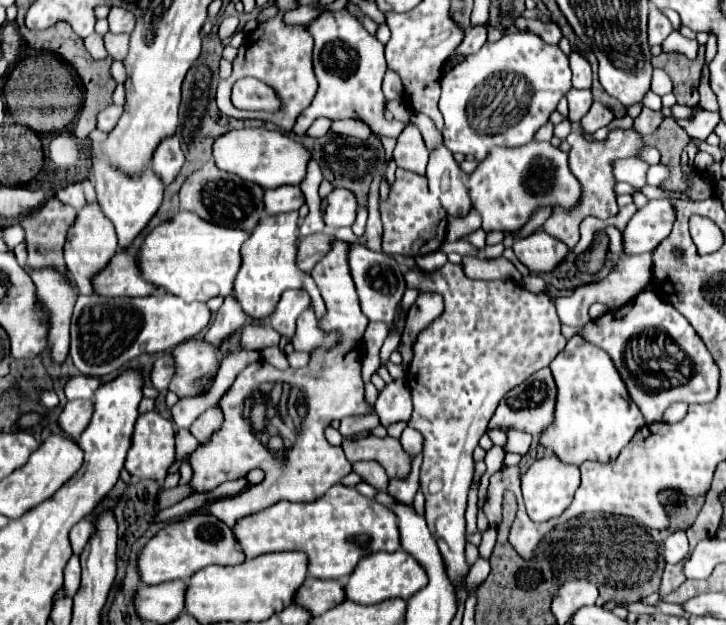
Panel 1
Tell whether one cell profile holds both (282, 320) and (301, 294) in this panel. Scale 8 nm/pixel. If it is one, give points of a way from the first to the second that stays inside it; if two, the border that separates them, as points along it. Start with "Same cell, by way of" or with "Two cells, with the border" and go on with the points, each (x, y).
Same cell, by way of (291, 314)

